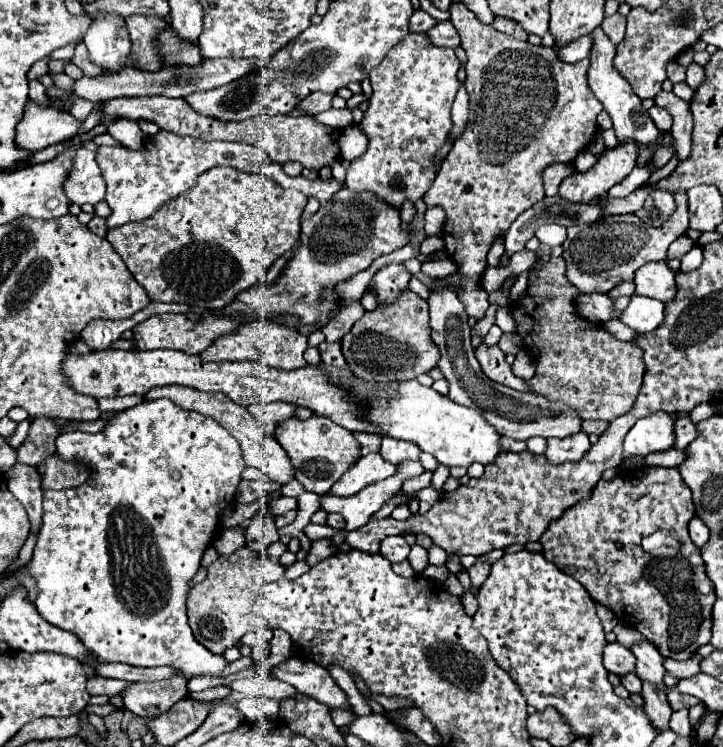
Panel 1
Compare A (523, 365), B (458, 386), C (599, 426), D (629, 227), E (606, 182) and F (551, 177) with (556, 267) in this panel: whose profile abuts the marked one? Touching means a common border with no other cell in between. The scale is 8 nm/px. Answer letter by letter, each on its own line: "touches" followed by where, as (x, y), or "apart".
A: touches (534, 363)
B: touches (559, 401)
C: touches (597, 419)
D: touches (565, 276)
E: apart
F: apart

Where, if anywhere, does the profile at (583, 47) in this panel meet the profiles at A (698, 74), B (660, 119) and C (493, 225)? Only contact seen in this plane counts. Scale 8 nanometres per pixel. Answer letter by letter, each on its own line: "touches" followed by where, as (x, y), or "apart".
A: apart
B: apart
C: touches (568, 62)

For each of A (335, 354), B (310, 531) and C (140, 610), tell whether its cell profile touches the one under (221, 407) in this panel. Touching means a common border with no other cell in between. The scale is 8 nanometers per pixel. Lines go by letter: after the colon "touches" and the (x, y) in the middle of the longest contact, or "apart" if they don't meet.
A: apart
B: apart
C: touches (206, 416)

